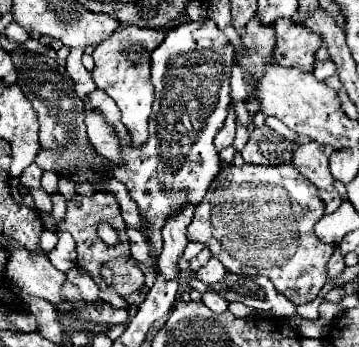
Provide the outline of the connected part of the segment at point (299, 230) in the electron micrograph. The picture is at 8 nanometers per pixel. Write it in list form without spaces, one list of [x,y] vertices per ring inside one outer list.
[[[294,173],[294,177],[290,177],[290,185],[286,185],[286,193],[290,193],[290,205],[294,205],[294,245],[290,245],[290,253],[286,253],[286,257],[278,257],[278,261],[274,261],[274,265],[246,265],[246,261],[238,261],[238,257],[230,257],[230,253],[226,253],[226,249],[222,249],[222,241],[218,241],[218,237],[214,237],[214,233],[210,233],[210,201],[202,201],[196,207],[194,219],[186,229],[186,237],[188,237],[188,241],[198,241],[198,243],[206,245],[212,251],[212,255],[222,261],[222,265],[228,273],[264,275],[274,283],[276,291],[286,295],[292,303],[304,305],[304,303],[314,301],[318,297],[320,289],[324,287],[326,263],[332,257],[336,247],[320,241],[314,233],[314,225],[326,215],[324,201],[318,197],[316,187],[310,185],[310,181],[306,181],[306,177],[302,177],[302,173]]]

